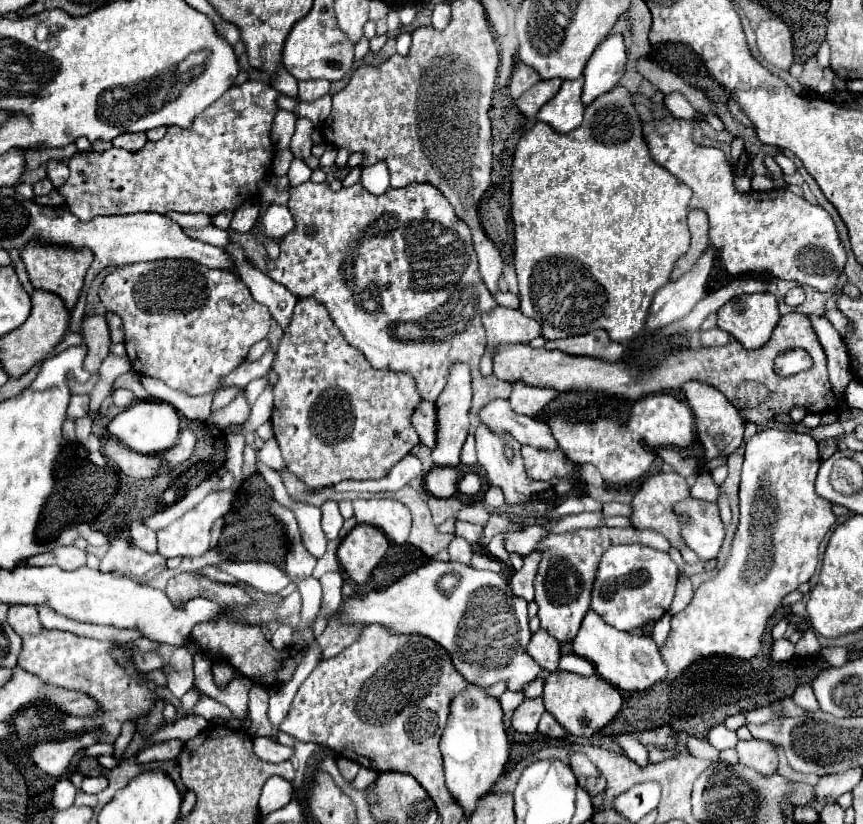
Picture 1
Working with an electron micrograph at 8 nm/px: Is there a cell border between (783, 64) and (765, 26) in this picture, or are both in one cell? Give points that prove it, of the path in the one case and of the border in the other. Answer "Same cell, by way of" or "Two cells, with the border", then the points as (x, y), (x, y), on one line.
Same cell, by way of (775, 44)

